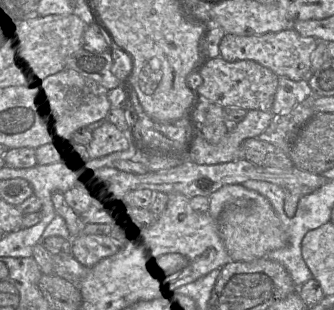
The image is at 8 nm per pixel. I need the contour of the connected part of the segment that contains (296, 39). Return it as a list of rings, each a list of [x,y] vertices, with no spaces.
[[[292,27],[279,32],[260,35],[225,34],[219,44],[220,57],[228,62],[253,60],[273,71],[277,76],[284,76],[294,81],[307,79],[310,74],[311,54],[318,44],[314,37],[304,37]]]

